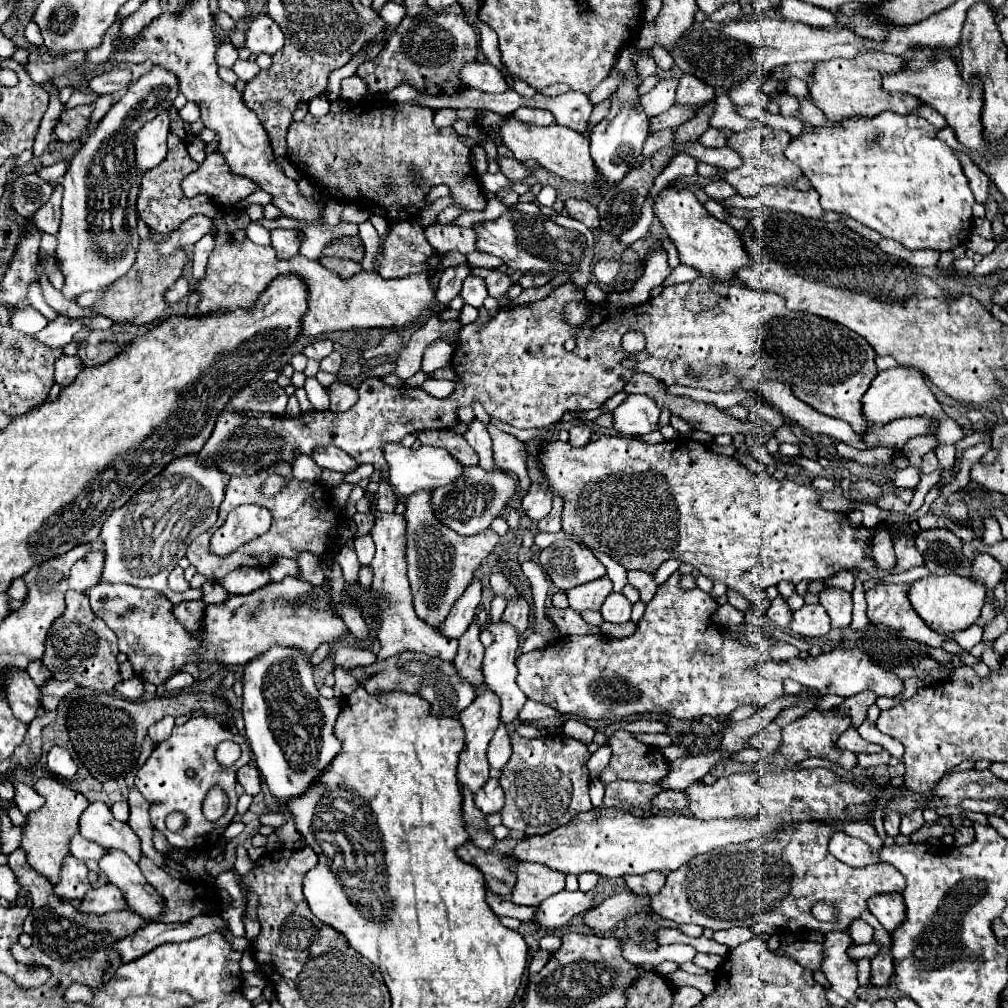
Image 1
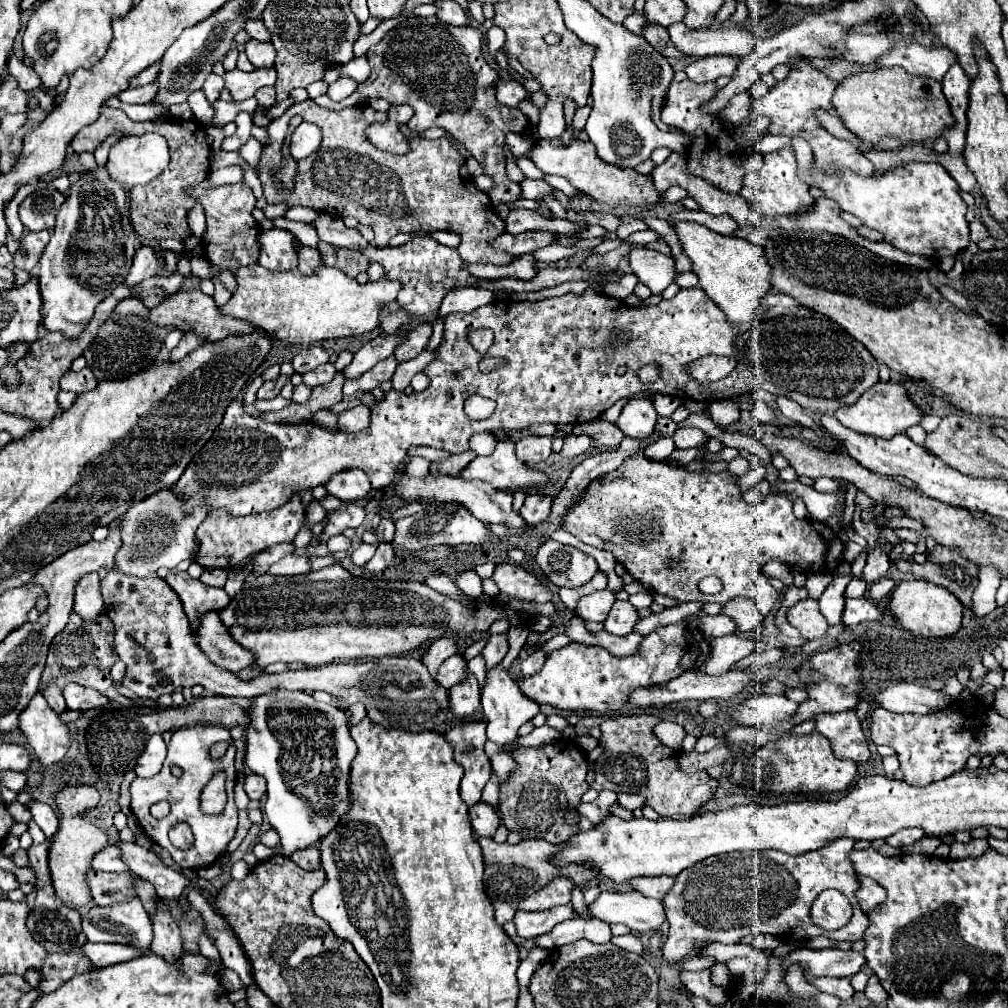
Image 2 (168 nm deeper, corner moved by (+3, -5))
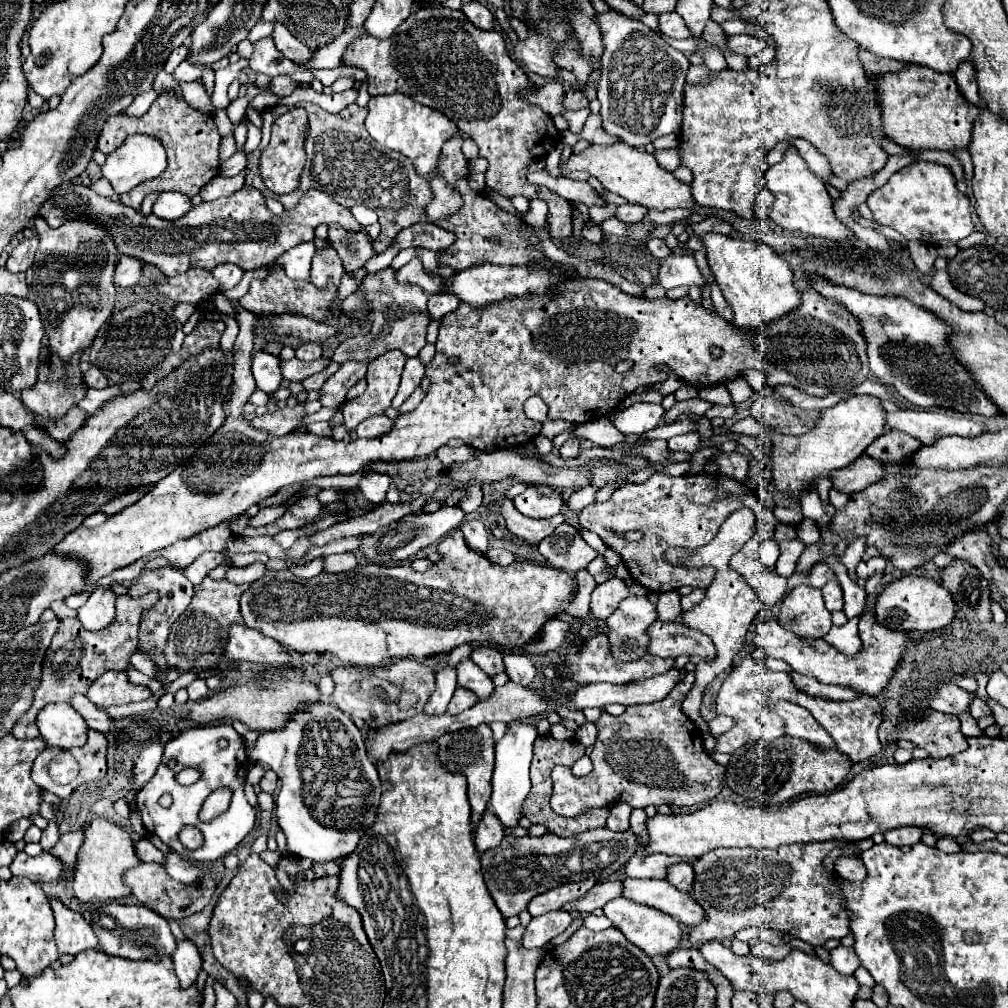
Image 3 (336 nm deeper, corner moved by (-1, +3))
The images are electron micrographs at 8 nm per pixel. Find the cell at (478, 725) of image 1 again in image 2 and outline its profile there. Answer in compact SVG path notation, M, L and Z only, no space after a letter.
M472 721L472 725L456 725L456 729L448 729L446 737L450 739L450 743L454 747L454 759L464 767L464 777L460 781L460 795L472 807L480 801L482 789L492 775L492 763L484 753L484 743L488 741L486 721Z

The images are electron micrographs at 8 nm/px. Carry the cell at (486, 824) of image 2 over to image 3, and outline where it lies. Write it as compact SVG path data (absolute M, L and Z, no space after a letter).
M486 811L484 813L484 819L480 821L478 829L474 831L474 845L476 845L476 851L478 853L484 853L496 845L500 845L504 837L504 827L500 825L500 821L496 821L496 817Z

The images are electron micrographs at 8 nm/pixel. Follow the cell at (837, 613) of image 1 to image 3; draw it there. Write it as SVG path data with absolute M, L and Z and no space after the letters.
M830 581L822 587L822 595L824 595L824 601L826 601L826 609L828 611L840 611L844 601L842 601L842 589L840 589L840 583L838 581Z

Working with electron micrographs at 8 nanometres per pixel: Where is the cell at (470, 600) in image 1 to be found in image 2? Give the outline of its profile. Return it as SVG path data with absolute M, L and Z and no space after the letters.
M440 637L440 639L436 639L434 643L430 643L428 653L422 657L422 661L424 661L424 665L428 667L428 671L432 673L432 677L434 677L434 673L436 673L436 669L440 667L440 663L442 663L444 659L456 655L458 649L460 649L460 647L458 647L458 641L452 641L450 637Z

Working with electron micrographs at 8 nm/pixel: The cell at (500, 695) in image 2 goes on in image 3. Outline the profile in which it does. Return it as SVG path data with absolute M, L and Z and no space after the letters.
M512 721L506 735L496 743L496 769L492 777L490 807L504 827L516 827L522 819L522 803L524 803L524 797L530 793L528 769L530 769L530 761L534 755L536 737L538 737L536 727L524 721Z

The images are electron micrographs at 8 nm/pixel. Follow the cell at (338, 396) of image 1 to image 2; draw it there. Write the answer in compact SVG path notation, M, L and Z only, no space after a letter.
M356 405L338 413L338 429L342 431L360 431L366 429L370 423L370 409L366 405Z

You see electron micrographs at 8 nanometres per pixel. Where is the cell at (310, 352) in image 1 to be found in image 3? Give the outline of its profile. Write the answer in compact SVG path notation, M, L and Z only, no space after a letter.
M304 343L296 349L296 357L300 361L314 361L314 359L322 357L322 347L318 343Z

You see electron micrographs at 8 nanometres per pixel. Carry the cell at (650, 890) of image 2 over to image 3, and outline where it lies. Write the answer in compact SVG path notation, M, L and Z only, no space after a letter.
M678 863L674 867L668 869L668 877L666 877L676 889L680 891L690 891L694 885L694 869L690 863Z

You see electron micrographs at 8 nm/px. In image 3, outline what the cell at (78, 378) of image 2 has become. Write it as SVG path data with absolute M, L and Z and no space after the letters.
M92 367L88 373L86 373L86 383L88 383L88 387L92 387L92 389L104 389L104 387L108 387L110 383L108 383L108 379L100 373L100 369L96 369L96 367Z

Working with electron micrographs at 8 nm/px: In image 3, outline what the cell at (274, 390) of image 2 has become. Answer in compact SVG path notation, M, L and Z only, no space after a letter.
M320 357L316 361L310 361L310 363L304 363L304 361L298 361L298 359L290 359L290 361L282 361L282 377L284 379L290 379L290 381L302 381L314 373L320 373L324 371L328 365L332 363L330 357Z

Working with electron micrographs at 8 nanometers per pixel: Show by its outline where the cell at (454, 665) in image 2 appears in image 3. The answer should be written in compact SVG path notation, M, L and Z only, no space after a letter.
M464 659L458 663L456 667L458 671L458 685L464 689L470 689L472 693L476 693L478 699L488 699L494 691L494 683L488 675L484 675L480 671L480 667L474 665L474 661Z

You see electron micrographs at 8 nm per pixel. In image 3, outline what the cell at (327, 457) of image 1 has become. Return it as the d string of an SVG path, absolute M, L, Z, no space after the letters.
M366 471L364 473L364 479L360 479L358 489L362 491L362 495L364 495L364 499L368 503L378 505L378 503L386 503L388 485L390 485L390 477L388 475L380 475L380 473Z

